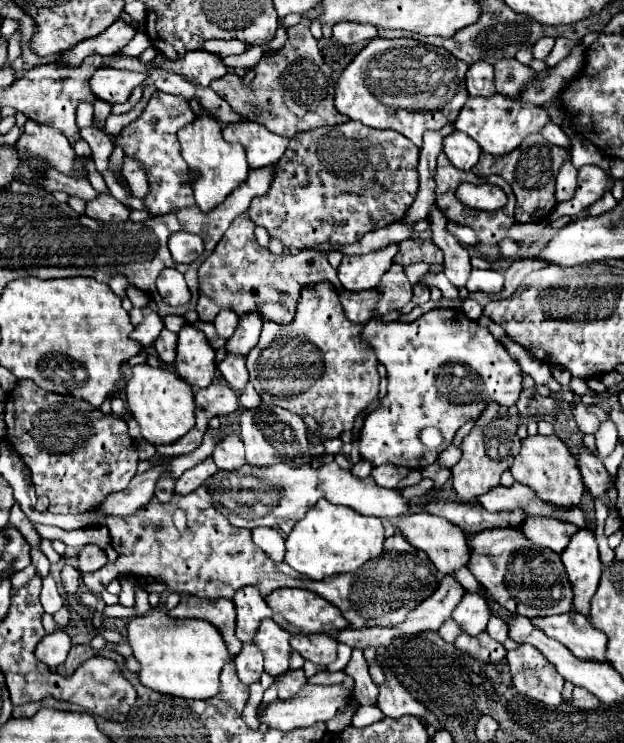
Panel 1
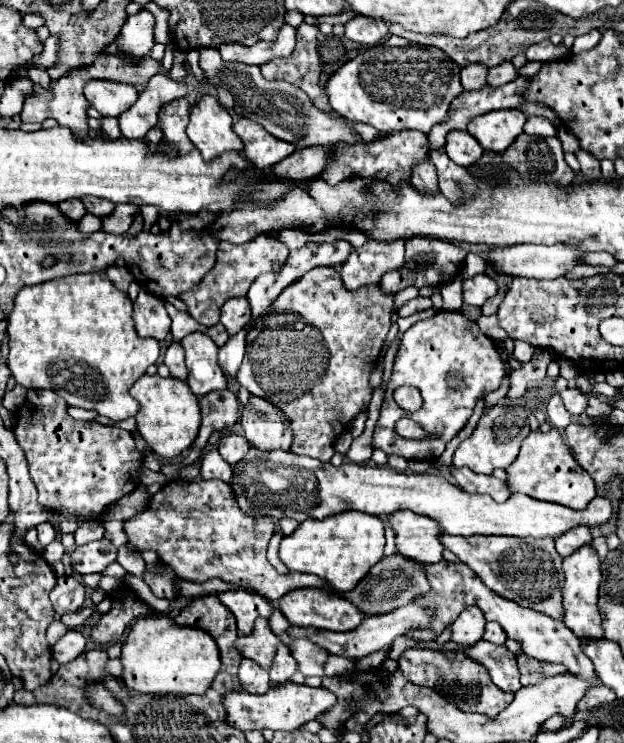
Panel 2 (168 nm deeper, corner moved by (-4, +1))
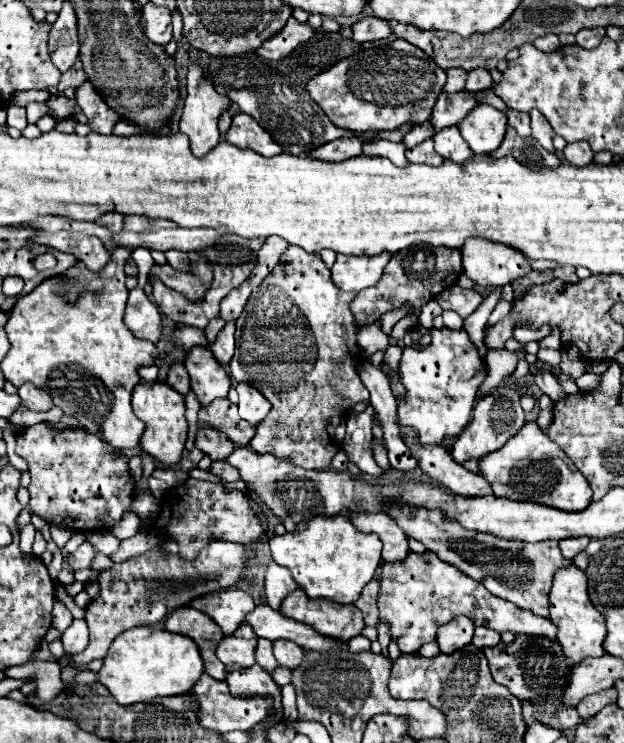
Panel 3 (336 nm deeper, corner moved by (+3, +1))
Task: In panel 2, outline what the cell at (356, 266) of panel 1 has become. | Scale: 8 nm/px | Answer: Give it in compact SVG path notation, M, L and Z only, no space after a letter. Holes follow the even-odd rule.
M368 240L364 246L354 248L354 252L342 264L340 276L348 290L358 290L360 286L378 284L384 272L402 264L404 240L394 240L392 244L376 244L376 240Z

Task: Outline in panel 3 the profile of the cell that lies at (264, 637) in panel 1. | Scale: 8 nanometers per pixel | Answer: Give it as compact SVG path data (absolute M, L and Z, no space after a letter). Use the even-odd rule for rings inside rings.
M241 624L237 632L225 636L217 644L217 658L223 664L241 664L241 666L253 666L255 664L255 646L257 646L257 636L249 624Z

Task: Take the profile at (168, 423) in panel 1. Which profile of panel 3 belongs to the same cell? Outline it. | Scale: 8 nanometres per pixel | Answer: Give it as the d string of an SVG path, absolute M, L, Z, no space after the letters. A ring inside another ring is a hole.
M141 382L133 390L133 412L145 424L145 432L139 446L151 454L157 462L173 466L181 460L187 442L187 420L185 420L185 400L163 382Z

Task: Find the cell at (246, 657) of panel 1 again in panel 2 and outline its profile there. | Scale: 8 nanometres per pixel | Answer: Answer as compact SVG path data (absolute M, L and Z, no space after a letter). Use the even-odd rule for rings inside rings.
M244 658L240 664L238 680L240 680L242 688L250 694L264 694L270 688L268 672L264 668L260 668L254 660L248 660L248 658Z

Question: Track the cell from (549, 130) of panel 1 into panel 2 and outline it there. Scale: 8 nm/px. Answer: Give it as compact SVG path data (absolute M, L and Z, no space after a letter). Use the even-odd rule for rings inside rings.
M530 116L524 126L524 132L534 136L556 136L556 128L552 126L552 122L542 116Z

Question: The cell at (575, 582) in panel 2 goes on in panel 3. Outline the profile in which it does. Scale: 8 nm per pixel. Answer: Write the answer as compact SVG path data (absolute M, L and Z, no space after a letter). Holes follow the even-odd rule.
M575 566L557 570L549 600L551 600L551 616L549 618L553 620L553 624L557 624L557 640L563 646L565 656L573 664L579 664L581 660L591 658L591 656L603 656L605 654L603 640L605 640L605 632L607 632L605 618L601 616L601 612L597 612L597 608L589 600L585 572Z

